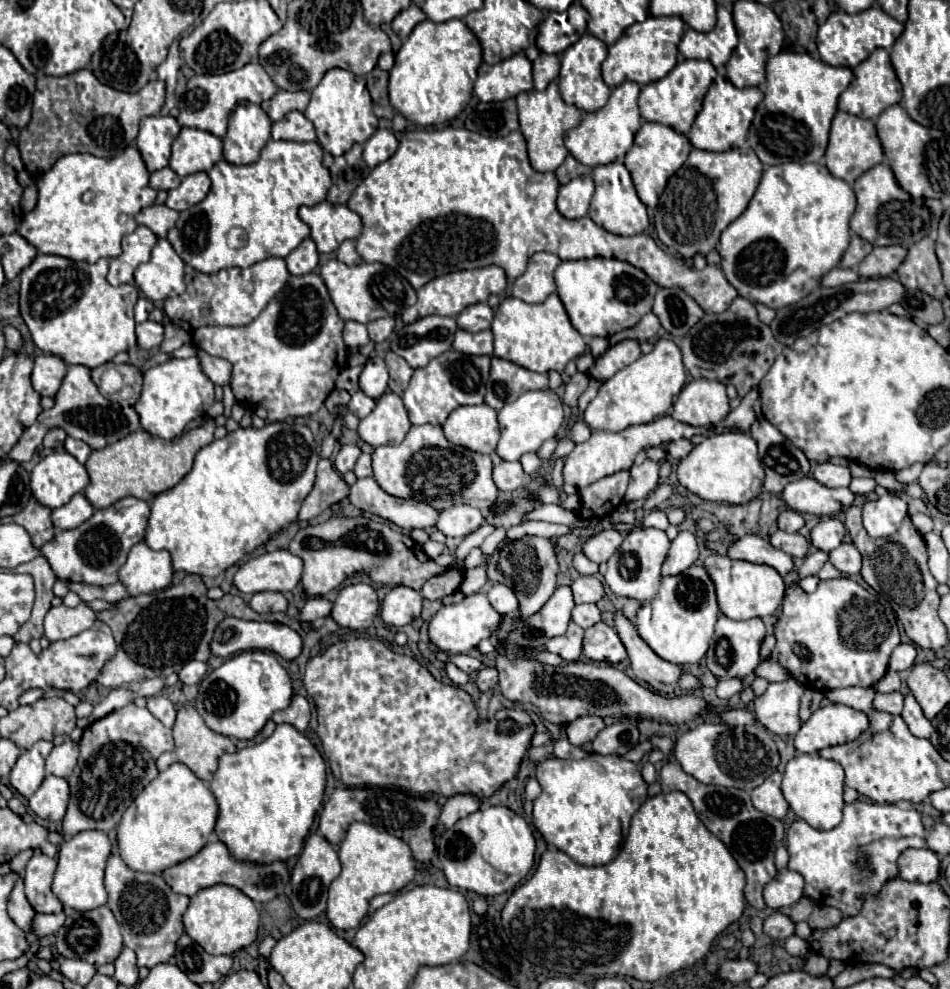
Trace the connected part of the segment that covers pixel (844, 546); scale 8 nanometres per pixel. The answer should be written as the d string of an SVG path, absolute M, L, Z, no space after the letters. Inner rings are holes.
M842 542L830 552L830 562L844 574L858 574L862 568L862 556L852 542Z

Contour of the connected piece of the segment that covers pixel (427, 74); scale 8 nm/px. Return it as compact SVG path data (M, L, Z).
M424 20L396 52L388 86L390 104L412 124L442 126L456 118L458 112L470 102L480 64L482 48L462 20L448 20L440 24Z

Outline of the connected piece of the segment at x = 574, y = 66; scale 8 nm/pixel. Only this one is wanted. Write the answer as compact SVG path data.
M584 34L576 44L572 44L570 48L566 48L566 52L562 52L560 62L560 78L558 78L558 86L560 86L560 94L564 98L566 104L572 104L576 108L580 108L582 112L596 112L598 108L602 108L610 96L610 88L604 84L602 74L600 74L600 66L606 58L606 44L602 40L598 40L596 36Z

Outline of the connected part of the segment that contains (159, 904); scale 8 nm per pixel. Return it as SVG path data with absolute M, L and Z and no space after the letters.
M112 854L106 862L106 876L104 876L104 886L108 890L108 908L114 912L122 936L124 936L124 946L132 948L138 956L138 966L156 966L162 962L168 962L174 956L176 940L182 936L184 926L182 926L182 914L188 908L188 896L172 892L172 888L162 880L160 874L142 874L136 870L130 870L124 860L118 854Z

